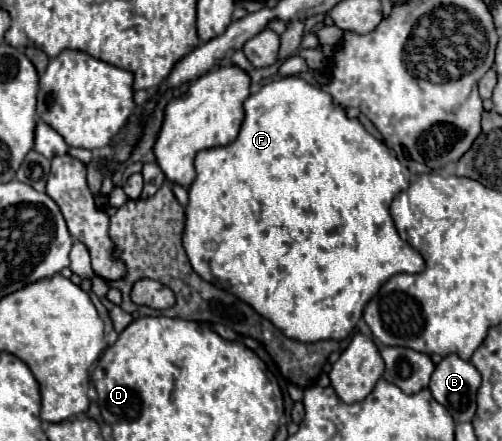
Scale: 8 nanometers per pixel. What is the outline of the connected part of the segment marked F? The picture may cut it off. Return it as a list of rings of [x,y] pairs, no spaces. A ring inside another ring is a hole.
[[[284,77],[264,85],[258,93],[246,99],[244,111],[246,117],[236,141],[224,147],[204,149],[196,155],[196,179],[188,187],[190,201],[186,207],[186,227],[182,233],[182,245],[186,249],[190,265],[208,283],[226,285],[256,313],[272,321],[286,337],[302,343],[314,343],[324,339],[342,341],[352,333],[352,329],[362,317],[364,305],[376,295],[376,291],[386,279],[390,279],[396,273],[420,273],[424,269],[422,255],[418,255],[414,247],[406,245],[400,239],[394,221],[388,213],[388,205],[392,203],[394,195],[410,185],[410,171],[390,153],[390,149],[380,139],[370,135],[358,119],[346,117],[346,111],[334,103],[330,93],[306,83],[302,77]]]

